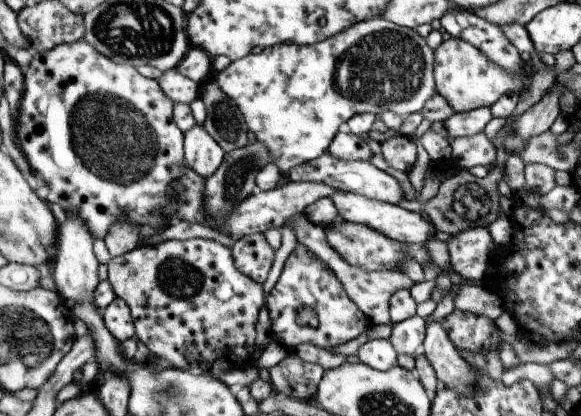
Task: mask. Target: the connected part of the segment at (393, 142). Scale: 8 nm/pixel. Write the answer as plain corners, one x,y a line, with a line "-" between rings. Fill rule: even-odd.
404,135
393,136
380,143
382,156
391,168
408,173
416,162
414,140

